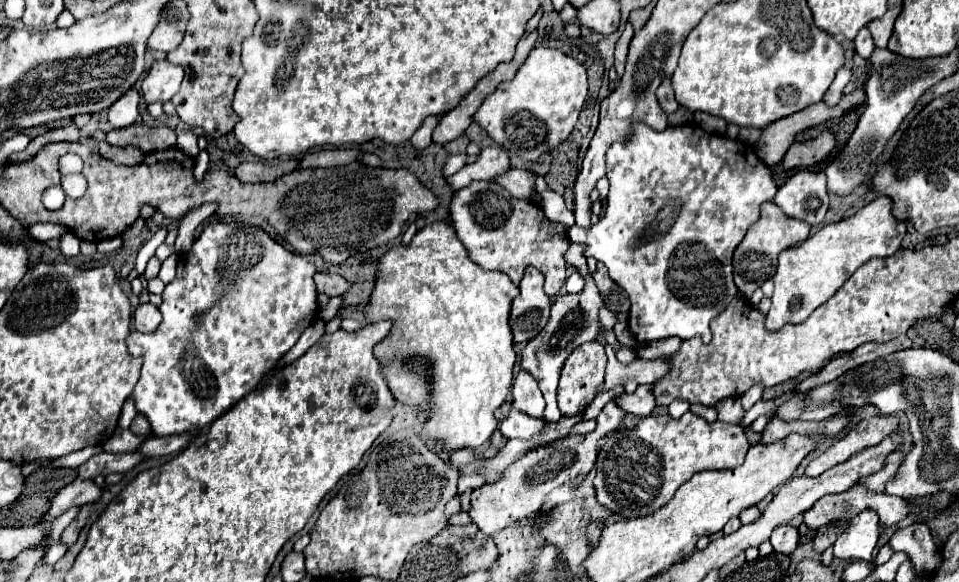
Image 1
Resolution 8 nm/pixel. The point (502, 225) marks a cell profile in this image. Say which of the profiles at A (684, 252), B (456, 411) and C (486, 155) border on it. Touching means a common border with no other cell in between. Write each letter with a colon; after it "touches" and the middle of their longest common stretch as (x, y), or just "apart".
A: touches (568, 235)
B: touches (479, 264)
C: touches (474, 181)

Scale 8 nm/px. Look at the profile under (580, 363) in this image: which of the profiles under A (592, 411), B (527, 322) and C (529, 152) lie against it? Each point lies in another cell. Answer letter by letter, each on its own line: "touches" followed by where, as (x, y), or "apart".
A: touches (589, 402)
B: apart
C: apart

